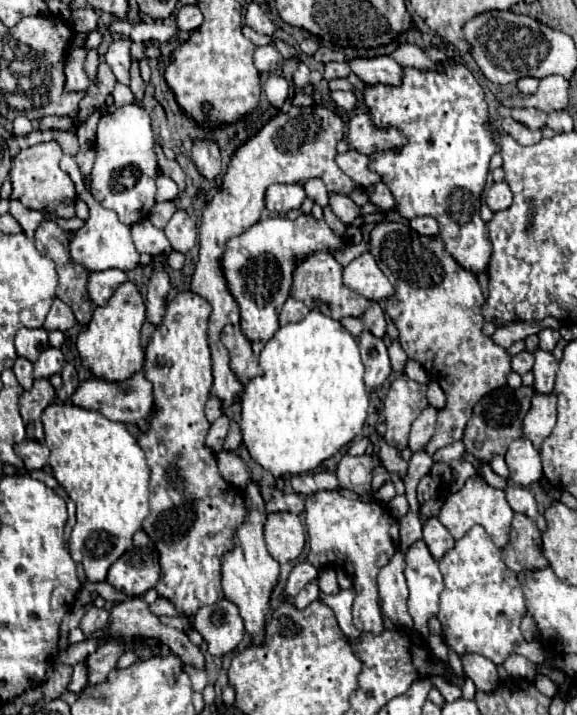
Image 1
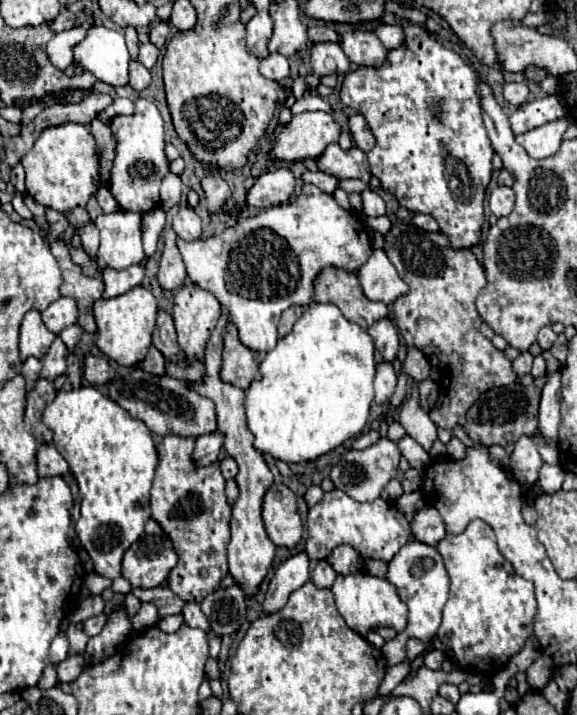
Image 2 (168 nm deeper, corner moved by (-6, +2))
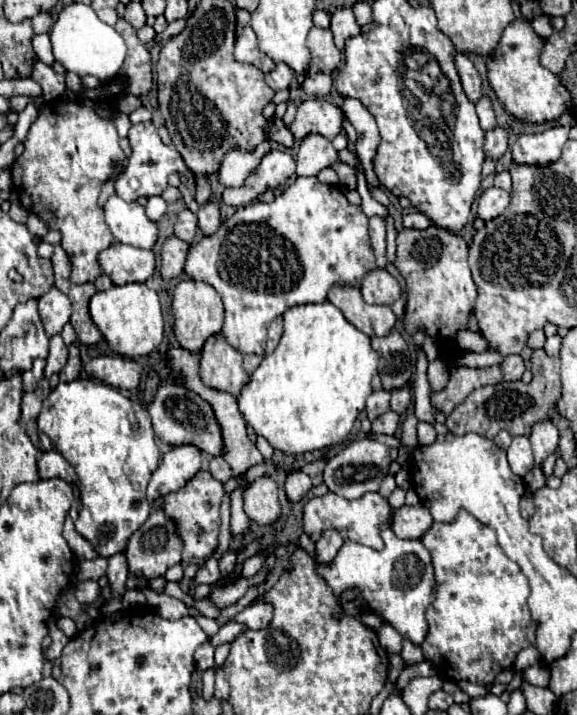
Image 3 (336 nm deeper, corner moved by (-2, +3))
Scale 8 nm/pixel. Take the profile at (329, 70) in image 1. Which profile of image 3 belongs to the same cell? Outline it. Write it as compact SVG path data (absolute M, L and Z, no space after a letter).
M313 27L307 39L307 47L311 51L311 65L309 73L331 73L339 61L341 61L341 51L333 43L333 35L329 29L319 29Z

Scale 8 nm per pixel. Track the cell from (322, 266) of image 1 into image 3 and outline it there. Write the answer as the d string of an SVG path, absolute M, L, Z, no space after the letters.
M333 285L327 299L341 309L341 313L351 325L355 325L369 337L387 335L397 321L389 305L367 305L357 287Z

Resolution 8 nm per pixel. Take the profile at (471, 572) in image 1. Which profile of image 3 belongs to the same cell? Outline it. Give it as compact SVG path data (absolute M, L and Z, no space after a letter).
M459 511L459 517L453 523L433 523L431 529L423 535L421 543L431 551L437 581L437 599L427 609L429 633L421 645L425 659L435 667L441 679L467 679L479 685L491 683L501 669L511 669L515 655L521 649L533 645L535 641L535 625L527 607L527 577L519 565L501 551L495 531L467 511Z

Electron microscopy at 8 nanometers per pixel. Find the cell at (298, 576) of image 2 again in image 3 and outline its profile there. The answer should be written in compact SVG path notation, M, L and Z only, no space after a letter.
M261 601L261 603L249 605L245 611L241 611L235 617L235 621L245 623L245 627L249 627L249 629L263 629L269 625L271 617L273 617L273 605L267 601Z

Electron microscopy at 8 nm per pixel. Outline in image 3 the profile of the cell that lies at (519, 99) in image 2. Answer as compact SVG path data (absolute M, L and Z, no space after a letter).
M481 97L475 107L477 107L477 115L479 115L479 121L481 121L481 127L485 131L493 129L495 127L495 113L493 113L493 107L491 107L491 99L489 97Z

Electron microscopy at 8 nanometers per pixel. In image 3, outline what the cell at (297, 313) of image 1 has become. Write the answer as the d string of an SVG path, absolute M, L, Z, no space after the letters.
M277 317L269 327L269 341L267 341L267 351L265 351L267 355L273 353L273 349L277 347L277 343L281 339L281 335L283 335L283 317Z

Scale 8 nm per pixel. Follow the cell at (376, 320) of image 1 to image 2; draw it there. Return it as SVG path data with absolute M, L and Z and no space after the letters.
M383 318L375 322L367 332L375 340L375 348L381 352L385 362L393 362L399 352L399 333L393 322Z

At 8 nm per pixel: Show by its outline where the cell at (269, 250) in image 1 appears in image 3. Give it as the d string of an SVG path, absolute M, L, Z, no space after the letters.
M297 177L297 181L285 187L283 193L271 203L255 201L219 225L217 233L203 237L191 245L185 259L185 275L197 281L209 283L223 299L225 321L223 335L229 345L241 353L265 353L267 327L277 315L283 315L295 305L323 303L333 283L359 287L367 271L375 269L375 255L367 235L367 217L359 207L347 203L345 195L333 187L323 185L317 177Z

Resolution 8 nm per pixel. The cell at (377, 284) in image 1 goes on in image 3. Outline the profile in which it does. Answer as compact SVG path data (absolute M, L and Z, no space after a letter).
M371 269L363 277L361 295L369 305L393 305L401 297L401 285L387 269Z

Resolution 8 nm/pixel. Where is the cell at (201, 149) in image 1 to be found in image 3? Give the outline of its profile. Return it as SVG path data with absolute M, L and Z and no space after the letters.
M209 199L205 205L199 207L197 215L199 215L199 227L201 227L203 235L215 233L215 229L221 223L221 219L219 219L219 203L215 199Z

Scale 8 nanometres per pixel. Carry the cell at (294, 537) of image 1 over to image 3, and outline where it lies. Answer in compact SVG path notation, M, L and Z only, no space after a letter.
M259 477L245 489L245 513L259 525L273 525L279 521L279 487L271 477Z

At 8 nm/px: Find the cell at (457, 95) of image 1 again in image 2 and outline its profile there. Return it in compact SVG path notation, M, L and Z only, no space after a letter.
M403 24L405 42L387 52L381 66L359 66L347 74L339 92L345 106L351 106L365 116L373 130L377 144L367 152L371 174L379 178L381 188L393 194L399 204L411 212L429 214L437 220L443 234L447 234L451 246L469 248L479 242L483 226L483 200L485 188L491 178L493 148L487 130L481 120L477 74L453 48L437 42L425 26Z

